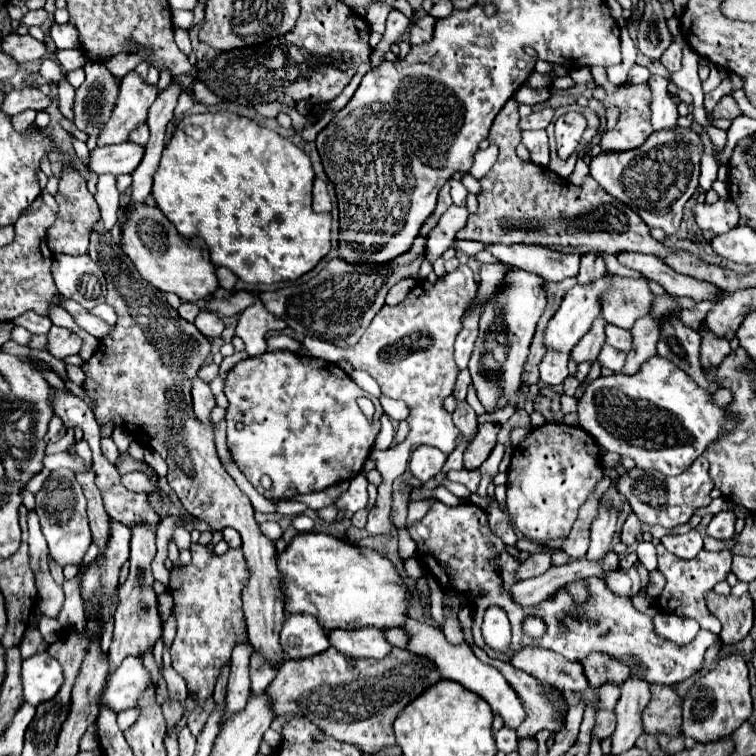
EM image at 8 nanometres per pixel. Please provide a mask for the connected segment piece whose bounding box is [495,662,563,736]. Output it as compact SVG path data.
M497 662L495 668L507 678L507 682L511 682L511 688L515 690L515 694L519 694L519 700L527 710L527 718L523 722L523 736L535 736L543 728L555 734L563 728L563 722L553 718L551 702L545 700L545 696L541 694L543 686L537 682L537 678L531 678L523 670L515 670L507 662Z

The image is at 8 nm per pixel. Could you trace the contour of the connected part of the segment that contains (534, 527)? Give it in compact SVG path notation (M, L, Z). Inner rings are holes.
M543 424L513 452L507 482L507 512L521 534L533 542L567 538L579 506L603 478L597 442L579 426Z

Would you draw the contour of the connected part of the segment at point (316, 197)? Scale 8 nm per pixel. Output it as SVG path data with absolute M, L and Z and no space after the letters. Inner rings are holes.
M315 180L313 186L313 210L315 212L331 212L333 204L331 204L331 196L327 192L327 184L323 180Z

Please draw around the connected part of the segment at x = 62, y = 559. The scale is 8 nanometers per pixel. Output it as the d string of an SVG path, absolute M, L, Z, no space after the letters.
M51 470L47 480L43 482L41 490L35 494L37 498L37 516L41 520L43 536L49 544L49 554L59 566L67 564L81 564L89 544L91 544L91 530L87 522L87 500L79 482L75 480L73 470Z

